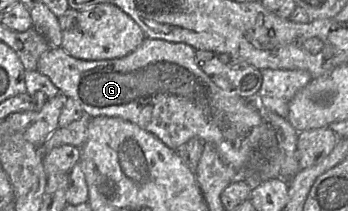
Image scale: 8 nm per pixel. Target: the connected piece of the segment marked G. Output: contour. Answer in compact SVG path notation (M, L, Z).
M146 38L138 48L136 48L128 55L121 58L107 60L77 59L67 54L61 47L50 47L39 57L36 71L47 76L51 80L51 82L59 89L60 94L63 94L64 96L72 98L74 101L76 101L82 107L85 113L90 116L90 118L98 116L119 117L121 119L134 123L138 125L141 129L153 134L158 139L160 139L166 146L173 150L176 150L179 146L186 143L192 138L198 138L203 142L212 143L216 147L220 156L239 174L238 177L240 177L240 172L243 171L251 154L254 152L259 152L259 181L265 181L272 178L281 178L280 170L283 164L283 156L280 153L277 134L273 126L263 118L260 112L260 108L257 108L249 98L245 98L237 95L236 93L232 93L231 91L222 89L215 83L215 81L210 76L204 73L196 62L195 53L196 50L187 44L173 43L165 40L150 38Z

